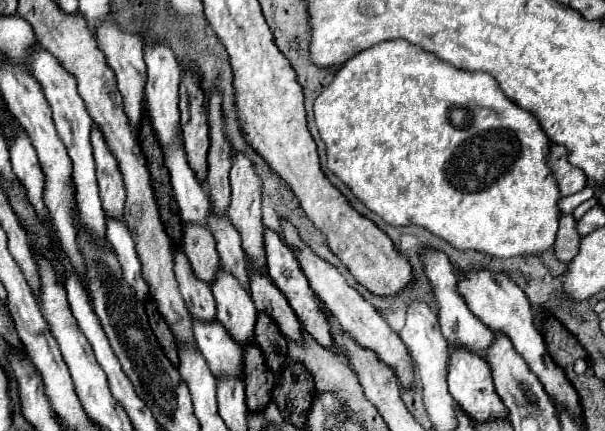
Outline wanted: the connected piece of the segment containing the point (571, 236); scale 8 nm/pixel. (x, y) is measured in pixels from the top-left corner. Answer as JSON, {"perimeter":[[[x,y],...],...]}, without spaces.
{"perimeter":[[[561,215],[559,217],[559,233],[557,233],[557,243],[555,243],[555,257],[569,263],[581,245],[581,235],[577,233],[577,221],[573,215]]]}

